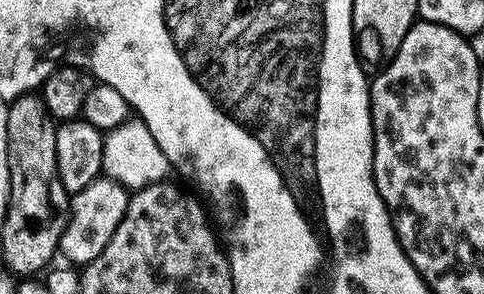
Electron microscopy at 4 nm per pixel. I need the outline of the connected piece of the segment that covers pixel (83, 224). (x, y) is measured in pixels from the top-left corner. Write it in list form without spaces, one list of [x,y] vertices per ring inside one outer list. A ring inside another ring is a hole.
[[[109,178],[93,180],[88,186],[84,186],[84,190],[73,193],[70,217],[62,231],[61,255],[66,255],[71,260],[67,261],[74,266],[91,264],[104,250],[104,246],[108,246],[112,234],[116,234],[116,226],[120,226],[129,201],[130,196],[124,185]]]

